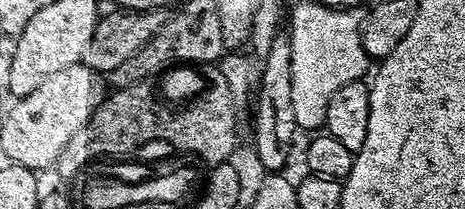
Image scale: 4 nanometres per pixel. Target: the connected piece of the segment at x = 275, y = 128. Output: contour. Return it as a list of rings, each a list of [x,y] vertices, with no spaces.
[[[278,32],[271,51],[263,59],[265,65],[259,69],[259,80],[255,85],[255,109],[257,118],[253,121],[253,141],[257,144],[257,157],[265,171],[281,171],[289,161],[293,149],[293,136],[299,133],[293,102],[293,76],[291,75],[291,43],[288,32]]]

